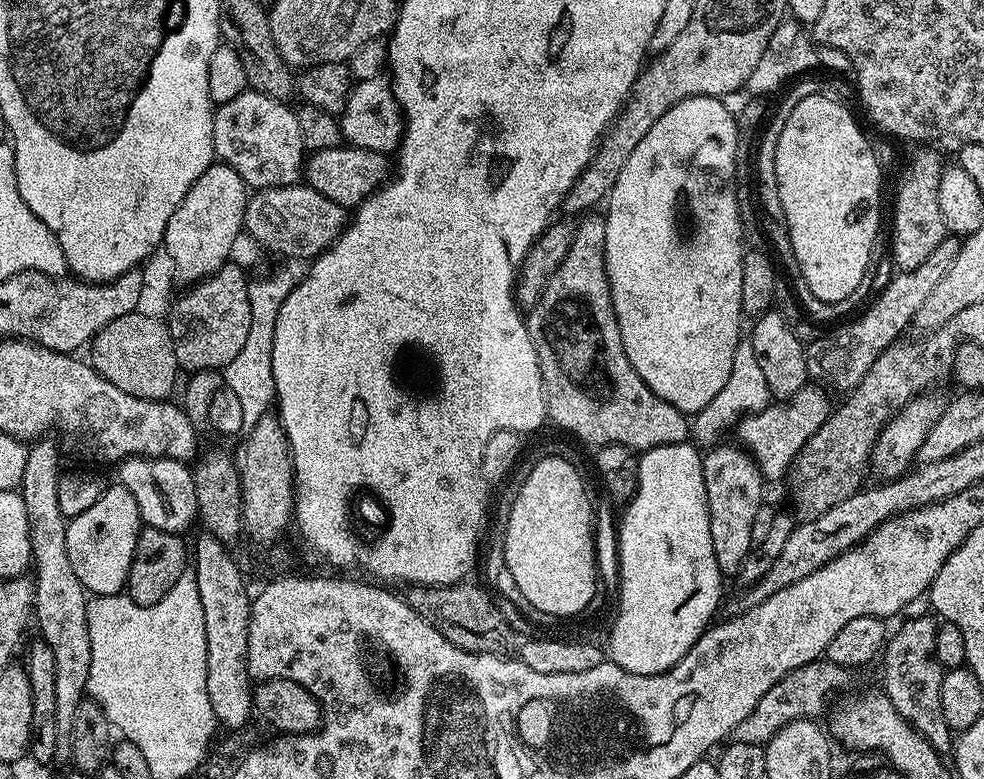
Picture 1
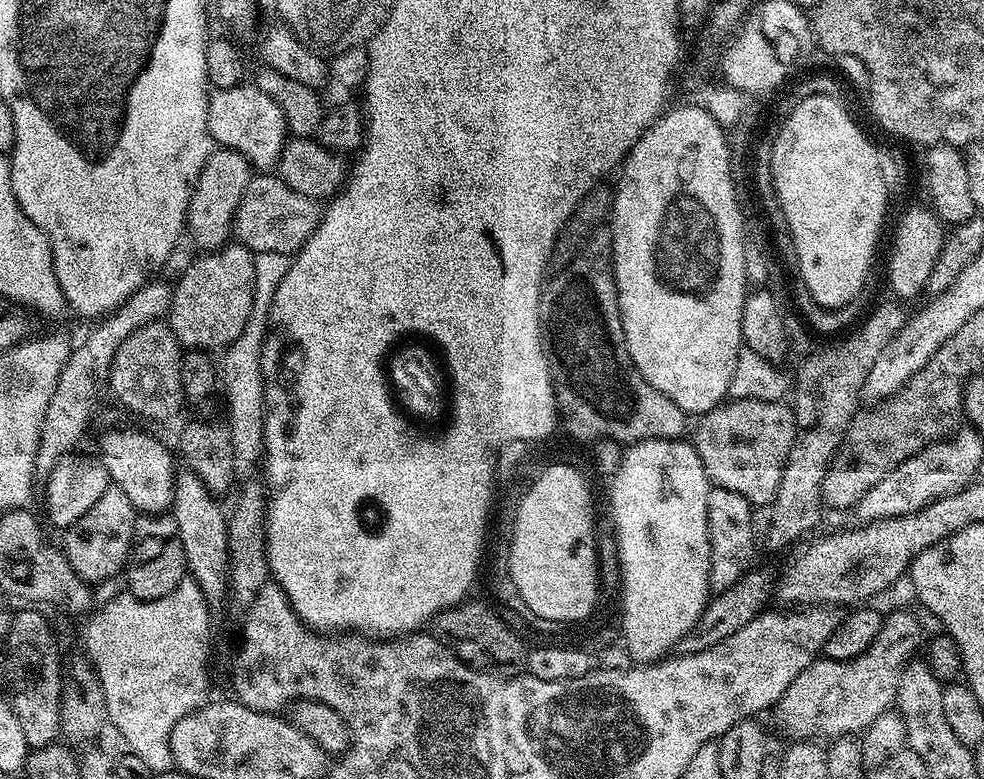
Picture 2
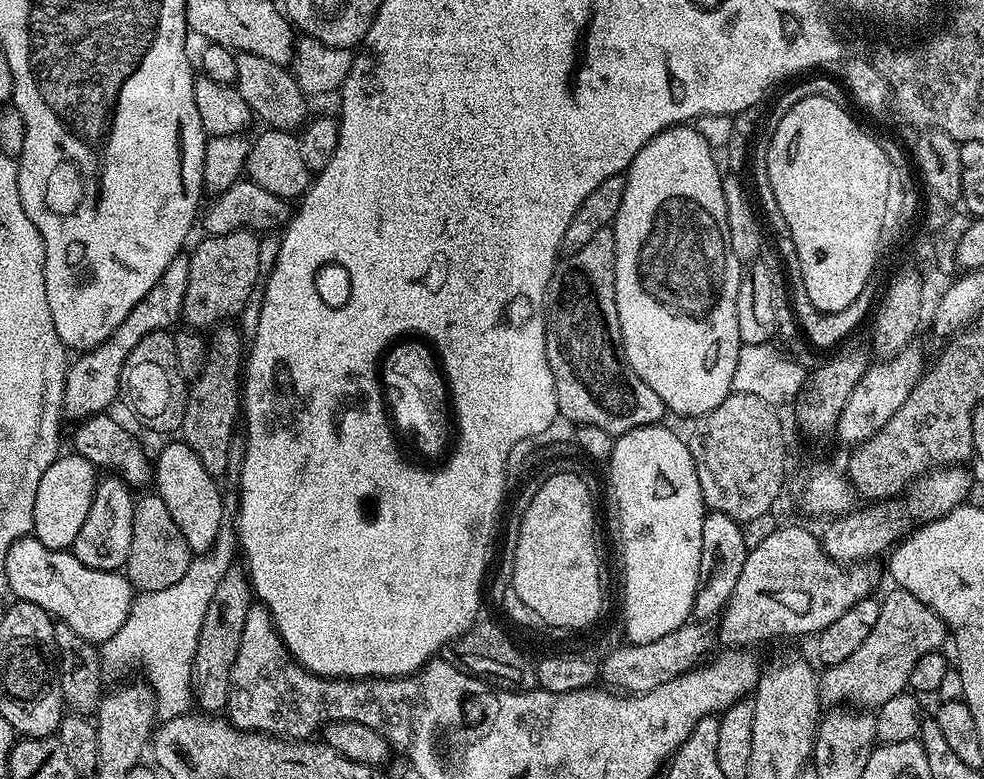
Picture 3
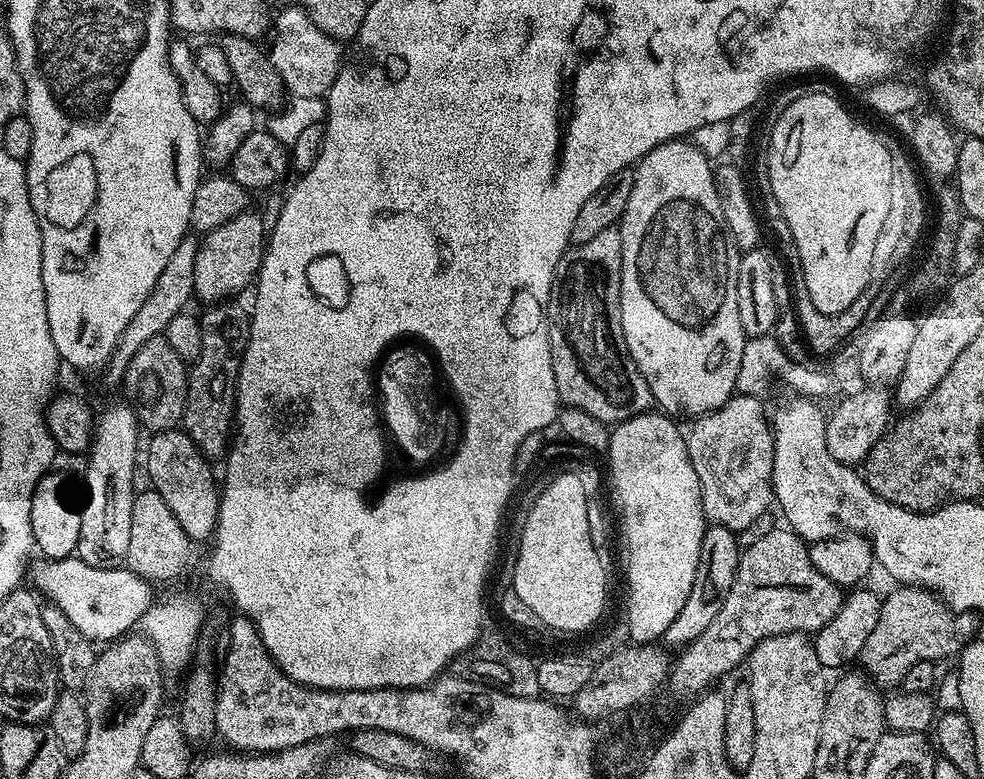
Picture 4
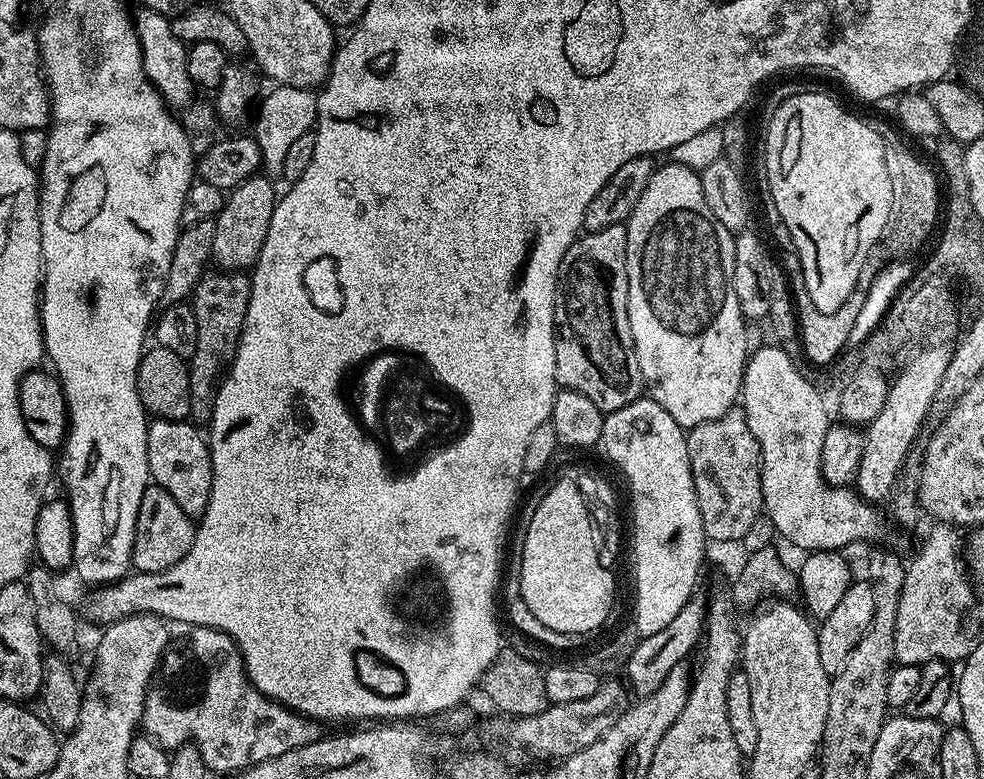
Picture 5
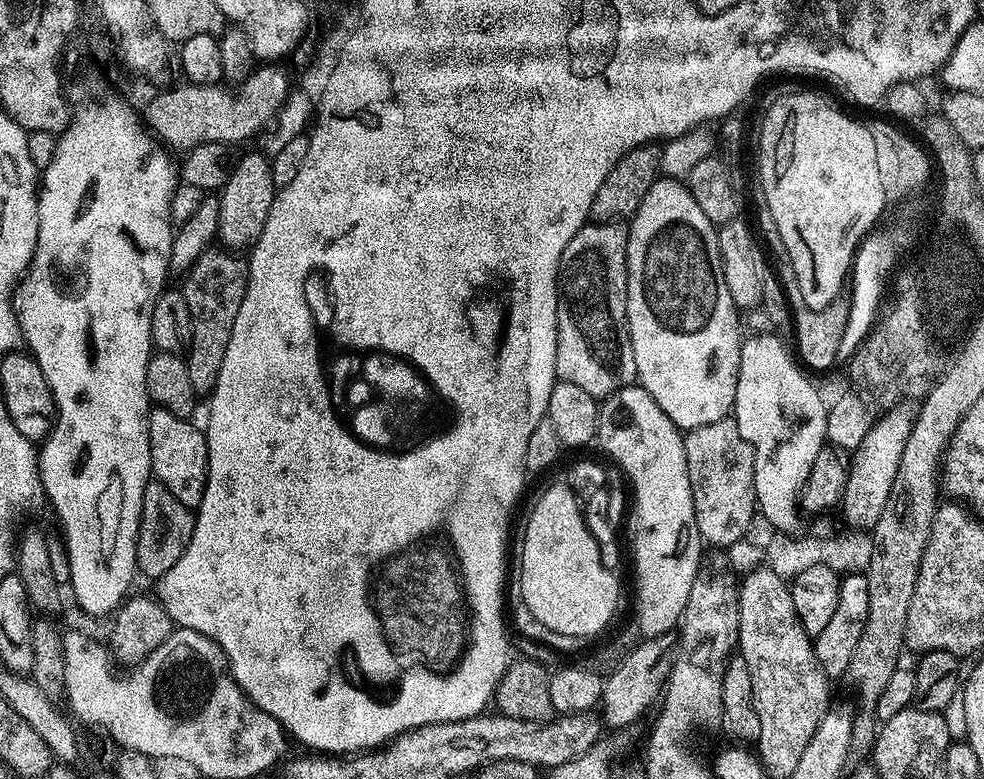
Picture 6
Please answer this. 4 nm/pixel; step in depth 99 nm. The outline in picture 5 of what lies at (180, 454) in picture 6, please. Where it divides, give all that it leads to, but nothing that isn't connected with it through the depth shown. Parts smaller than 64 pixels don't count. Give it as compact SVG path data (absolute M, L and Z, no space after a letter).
M153 419L148 425L146 450L151 483L162 485L188 516L199 518L210 502L212 450L205 433L203 436L195 426L188 420Z

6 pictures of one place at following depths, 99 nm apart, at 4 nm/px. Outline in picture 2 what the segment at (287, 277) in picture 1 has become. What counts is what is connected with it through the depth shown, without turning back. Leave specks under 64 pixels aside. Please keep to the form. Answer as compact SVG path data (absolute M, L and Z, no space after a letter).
M274 251L257 252L254 258L254 296L251 299L250 315L246 318L242 334L223 351L218 370L229 412L226 423L234 457L234 472L236 478L242 482L255 475L254 470L256 468L257 471L263 455L264 383L261 381L261 347L264 345L274 291L291 264L289 257Z

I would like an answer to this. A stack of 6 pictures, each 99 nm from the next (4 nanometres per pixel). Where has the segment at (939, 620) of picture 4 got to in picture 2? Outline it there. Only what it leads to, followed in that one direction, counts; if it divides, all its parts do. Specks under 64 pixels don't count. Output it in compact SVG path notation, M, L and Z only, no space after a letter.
M892 612L884 616L882 630L878 630L878 638L870 642L870 650L858 654L858 658L849 660L830 660L817 658L813 664L806 666L790 686L786 686L786 694L774 705L776 724L792 738L848 738L853 734L863 733L883 712L893 707L898 682L902 670L921 651L920 624L912 612Z

